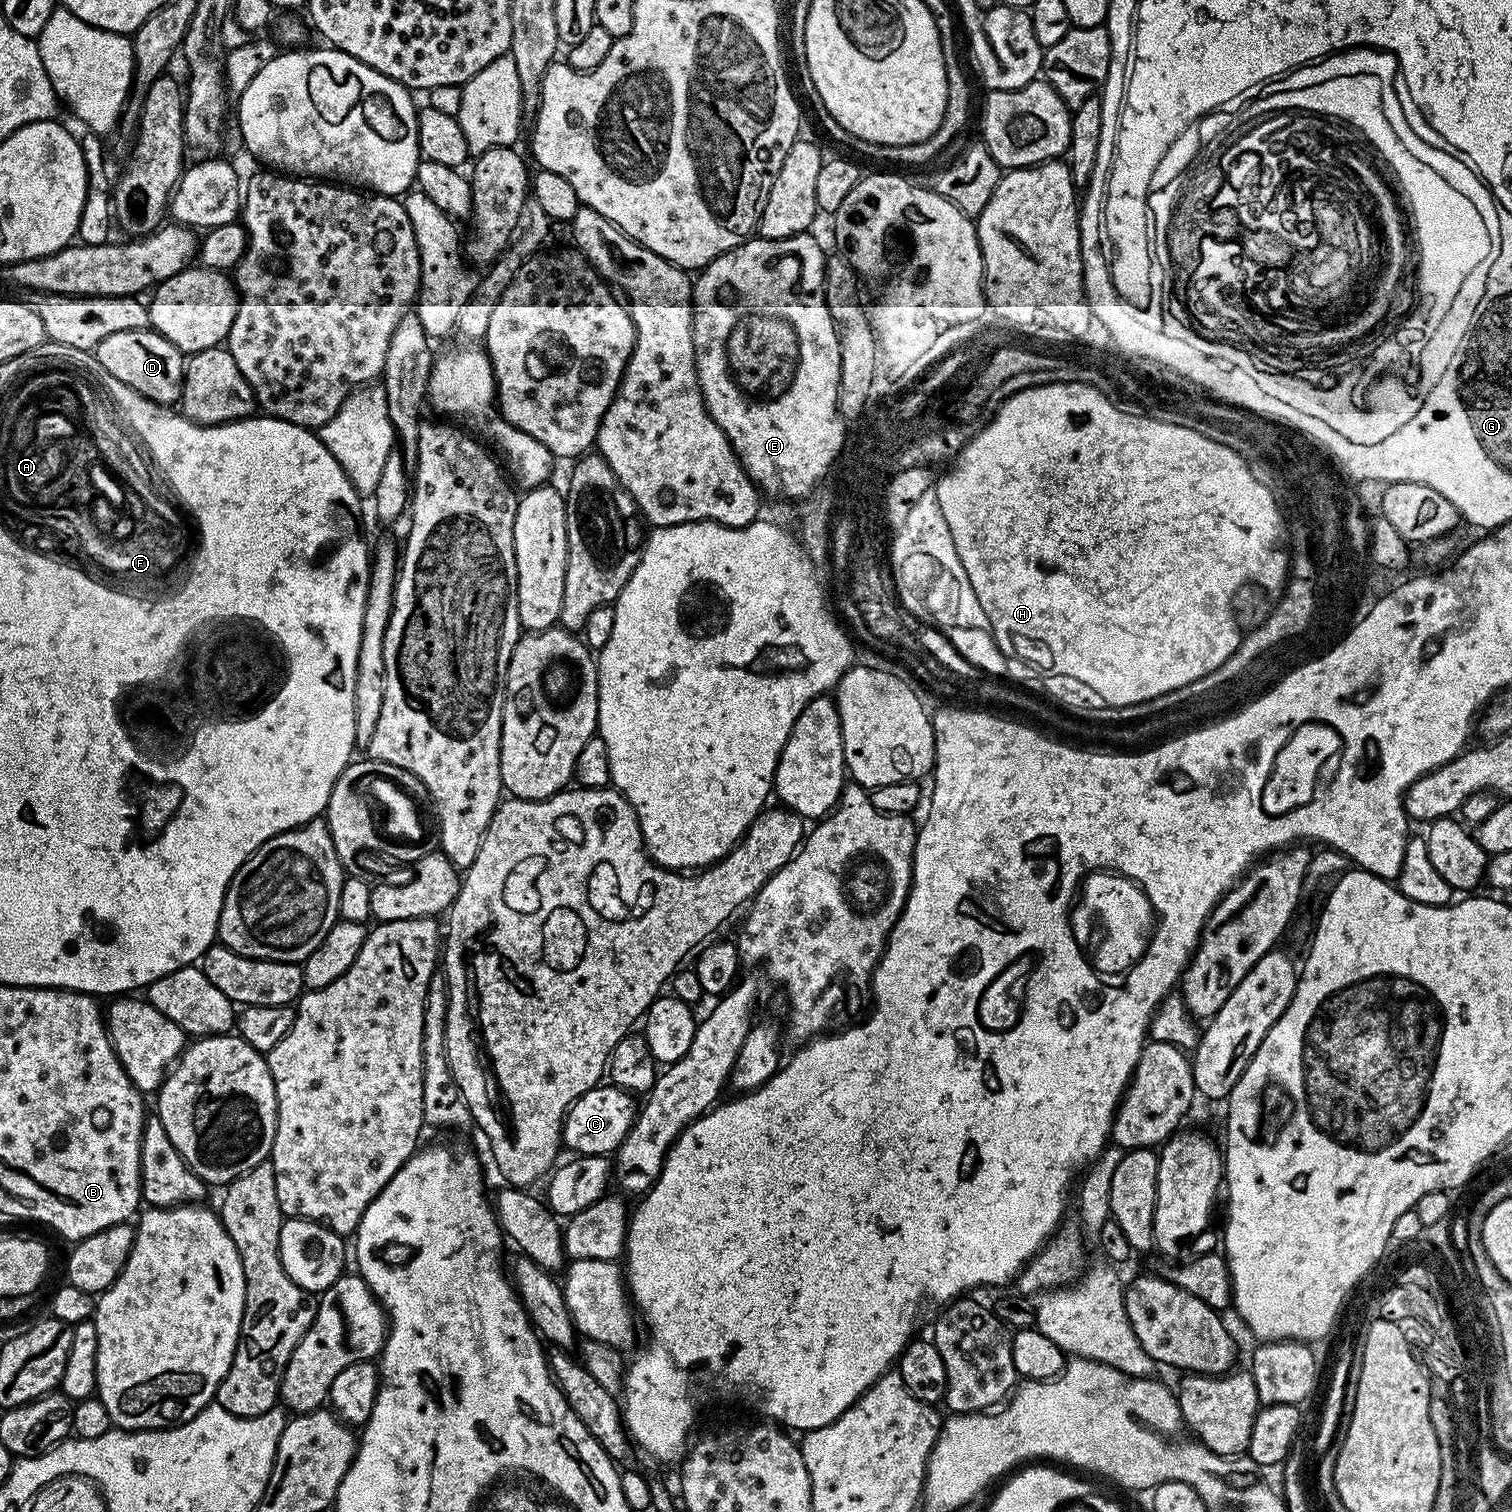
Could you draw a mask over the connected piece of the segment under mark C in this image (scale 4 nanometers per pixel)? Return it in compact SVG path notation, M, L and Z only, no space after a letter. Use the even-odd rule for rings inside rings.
M597 1086L582 1094L568 1107L564 1116L562 1144L569 1153L582 1156L608 1156L615 1153L636 1121L638 1104L633 1093L615 1086Z

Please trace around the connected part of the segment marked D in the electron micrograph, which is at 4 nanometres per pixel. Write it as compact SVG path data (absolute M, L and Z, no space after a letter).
M139 328L122 330L122 334L110 334L110 338L102 338L102 342L98 342L94 354L98 362L102 362L102 366L114 374L114 378L118 378L118 382L126 382L126 386L147 400L172 406L184 395L185 353L178 351L165 336L160 336L154 330Z

